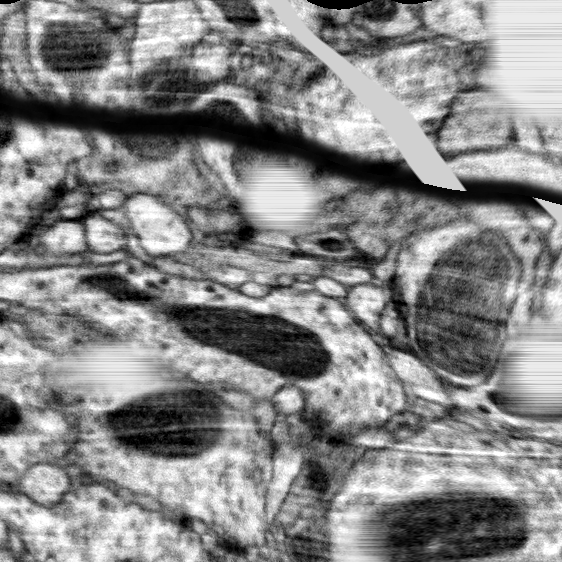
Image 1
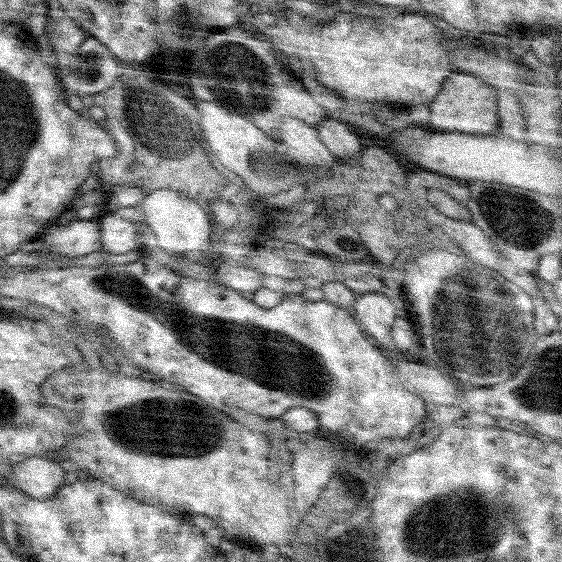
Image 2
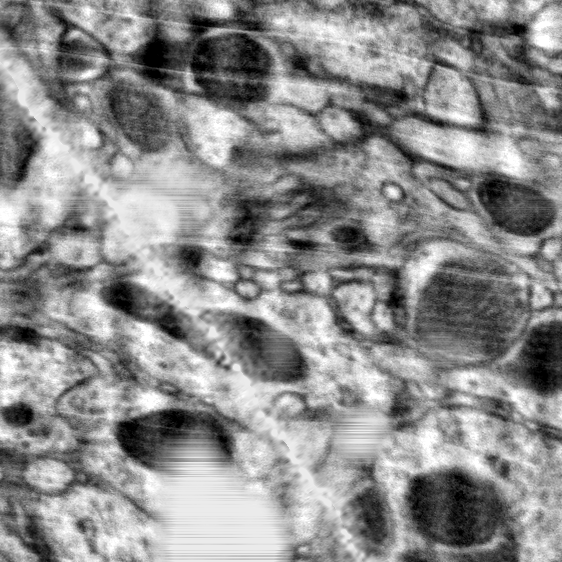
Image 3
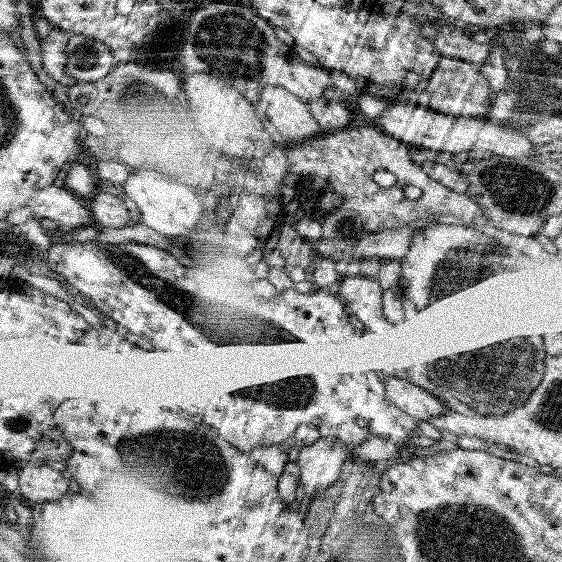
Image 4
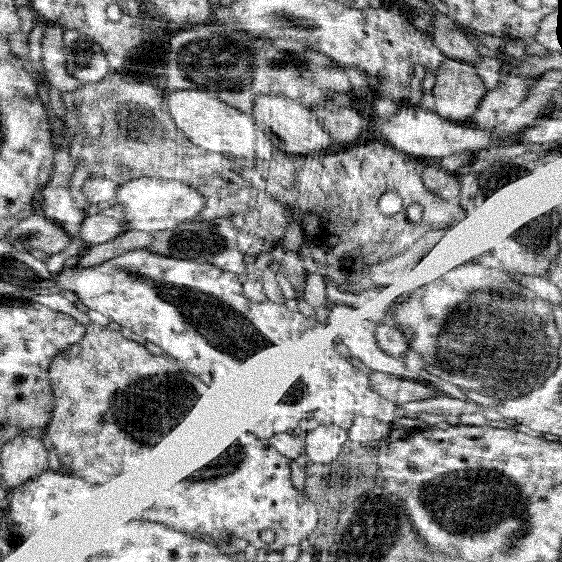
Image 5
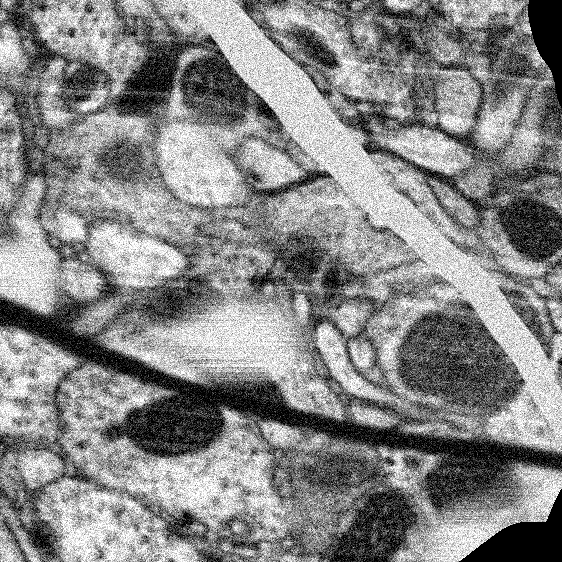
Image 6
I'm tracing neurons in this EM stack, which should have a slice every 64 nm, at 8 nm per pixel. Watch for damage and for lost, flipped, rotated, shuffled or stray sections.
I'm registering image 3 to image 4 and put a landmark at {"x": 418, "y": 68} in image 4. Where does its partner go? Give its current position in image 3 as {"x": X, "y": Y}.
{"x": 414, "y": 74}

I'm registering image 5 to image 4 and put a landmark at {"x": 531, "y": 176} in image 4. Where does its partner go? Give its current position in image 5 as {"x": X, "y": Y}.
{"x": 519, "y": 173}

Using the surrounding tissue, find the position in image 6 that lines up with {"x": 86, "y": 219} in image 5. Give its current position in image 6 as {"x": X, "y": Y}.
{"x": 64, "y": 263}

